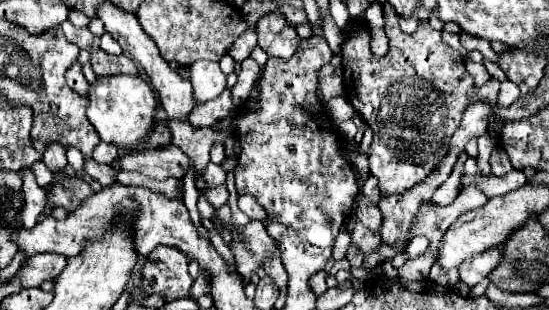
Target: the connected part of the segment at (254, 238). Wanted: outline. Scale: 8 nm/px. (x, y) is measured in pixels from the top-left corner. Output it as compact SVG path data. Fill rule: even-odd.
M250 221L244 229L242 235L246 237L246 245L242 243L232 243L232 251L236 257L238 273L242 277L242 283L248 285L256 269L272 255L276 255L276 241L268 237L266 227L262 221Z

